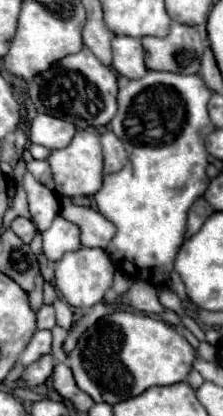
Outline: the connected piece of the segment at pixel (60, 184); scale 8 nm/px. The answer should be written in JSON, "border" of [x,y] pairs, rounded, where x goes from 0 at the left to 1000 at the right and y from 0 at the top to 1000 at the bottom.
{"border":[[[354,310],[318,339],[309,353],[291,358],[256,358],[229,363],[220,373],[220,397],[238,411],[238,430],[247,430],[247,459],[265,469],[426,469],[453,454],[462,440],[462,358],[444,344],[444,320],[426,310]]]}

